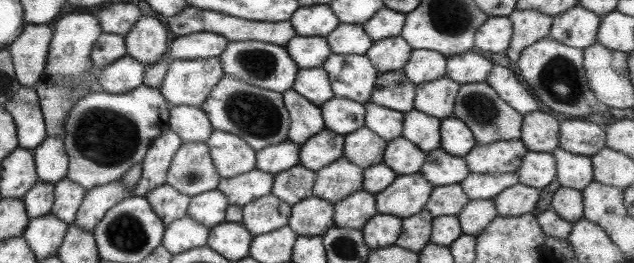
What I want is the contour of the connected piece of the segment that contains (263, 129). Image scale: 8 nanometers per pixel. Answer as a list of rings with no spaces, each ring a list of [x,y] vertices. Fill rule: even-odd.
[[[223,74],[199,108],[207,116],[213,130],[238,136],[255,150],[287,140],[290,119],[279,92],[246,84]]]

